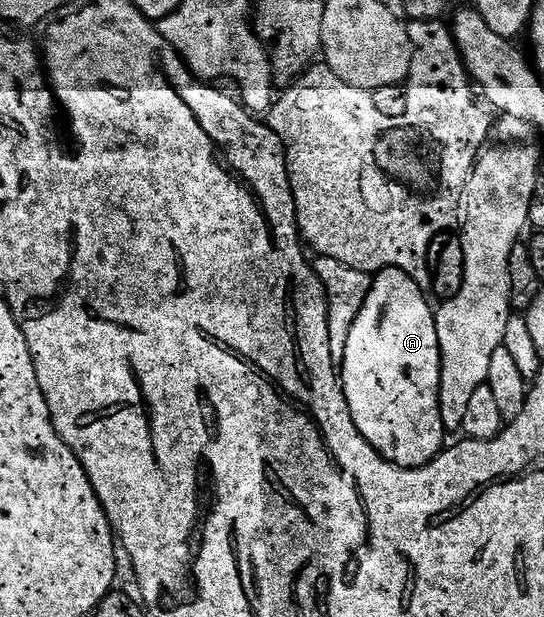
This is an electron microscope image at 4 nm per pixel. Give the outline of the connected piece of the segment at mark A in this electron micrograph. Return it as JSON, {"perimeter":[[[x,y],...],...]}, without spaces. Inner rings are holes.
{"perimeter":[[[391,267],[375,272],[372,280],[372,288],[362,305],[362,313],[358,313],[358,321],[354,321],[354,329],[350,329],[350,341],[346,341],[346,353],[339,368],[338,378],[344,388],[344,396],[348,402],[348,408],[352,414],[352,425],[370,441],[372,450],[380,455],[387,463],[393,463],[399,467],[426,467],[428,463],[437,458],[445,450],[446,432],[440,416],[440,346],[438,345],[438,329],[436,328],[436,311],[428,304],[429,296],[425,288],[419,287],[410,276],[402,273],[402,269]]]}

